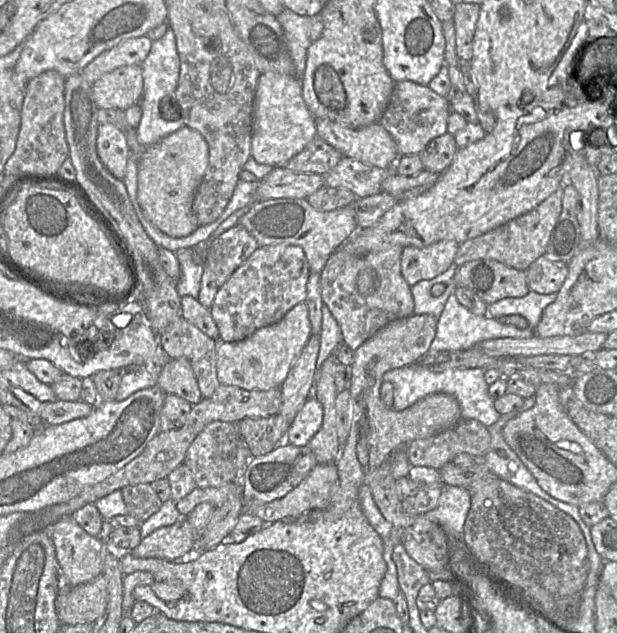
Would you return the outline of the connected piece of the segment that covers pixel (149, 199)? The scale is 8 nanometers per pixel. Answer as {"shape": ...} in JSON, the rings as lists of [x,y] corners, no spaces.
{"shape":[[[99,108],[97,118],[99,124],[113,124],[126,136],[130,156],[138,164],[137,200],[144,217],[170,237],[193,233],[200,226],[192,210],[193,200],[209,161],[209,147],[204,137],[185,126],[153,145],[142,146],[137,140],[136,129],[128,123],[123,110]]]}

